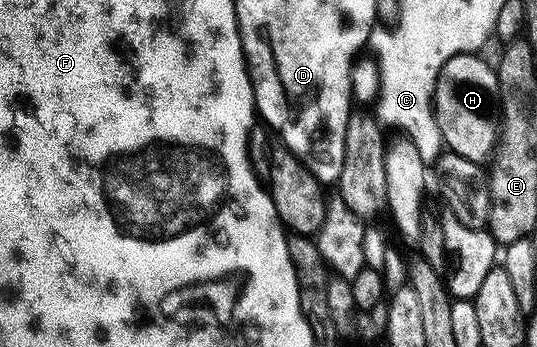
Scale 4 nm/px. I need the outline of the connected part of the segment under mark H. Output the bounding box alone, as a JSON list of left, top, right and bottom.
[433,54,501,164]

